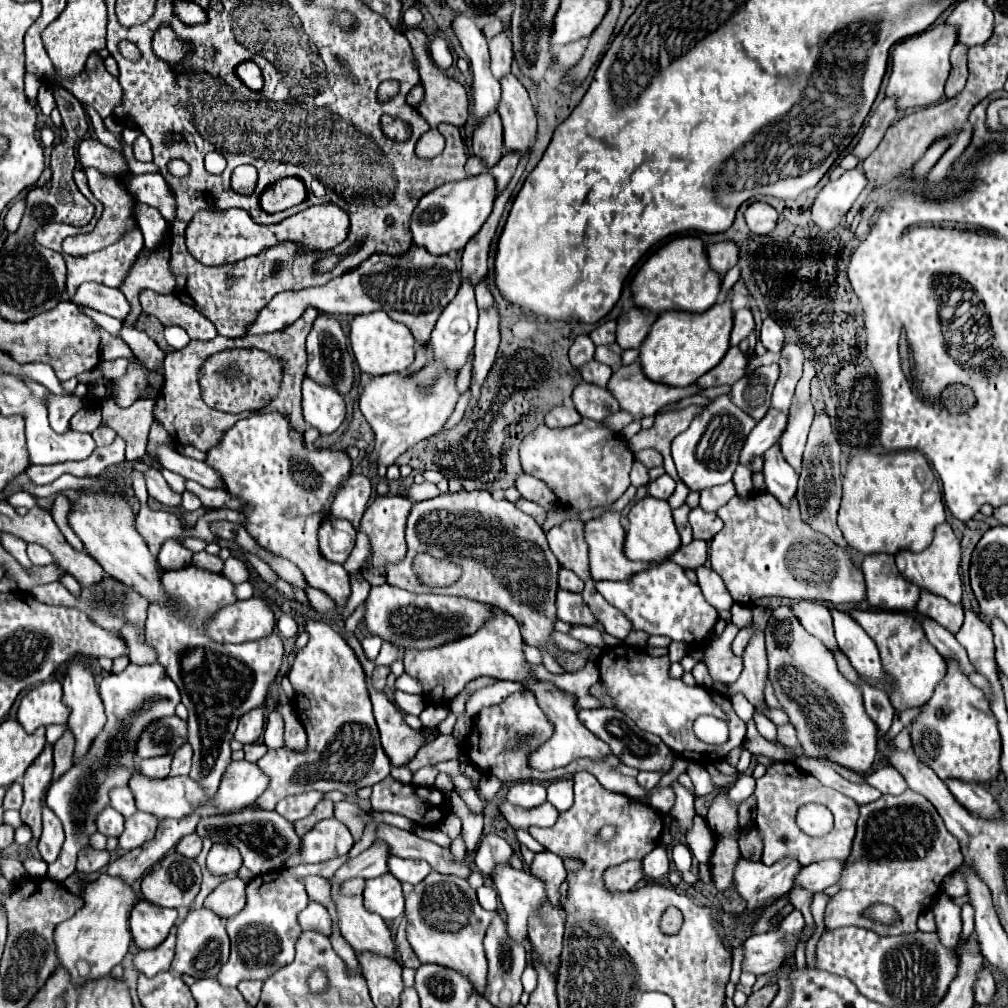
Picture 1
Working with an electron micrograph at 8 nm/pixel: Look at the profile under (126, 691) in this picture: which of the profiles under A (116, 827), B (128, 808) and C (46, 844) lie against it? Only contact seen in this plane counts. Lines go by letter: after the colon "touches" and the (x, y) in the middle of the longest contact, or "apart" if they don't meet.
A: touches (98, 816)
B: touches (113, 789)
C: touches (62, 829)

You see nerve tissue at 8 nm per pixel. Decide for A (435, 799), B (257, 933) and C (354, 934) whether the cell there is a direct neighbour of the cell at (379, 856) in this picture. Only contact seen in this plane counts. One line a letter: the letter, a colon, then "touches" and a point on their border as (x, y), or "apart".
A: apart
B: touches (338, 868)
C: touches (346, 881)

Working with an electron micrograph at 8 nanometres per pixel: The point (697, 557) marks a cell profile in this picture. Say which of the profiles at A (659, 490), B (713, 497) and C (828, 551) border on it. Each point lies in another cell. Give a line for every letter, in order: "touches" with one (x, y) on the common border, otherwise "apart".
A: apart
B: apart
C: touches (707, 552)

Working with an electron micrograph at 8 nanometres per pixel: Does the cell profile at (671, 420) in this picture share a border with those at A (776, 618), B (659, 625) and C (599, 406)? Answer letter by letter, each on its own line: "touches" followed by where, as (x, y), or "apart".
A: apart
B: apart
C: apart

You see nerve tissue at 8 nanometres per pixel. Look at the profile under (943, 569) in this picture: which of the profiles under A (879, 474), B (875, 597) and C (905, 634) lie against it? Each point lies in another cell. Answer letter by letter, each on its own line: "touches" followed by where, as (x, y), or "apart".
A: touches (925, 547)
B: touches (906, 578)
C: apart

